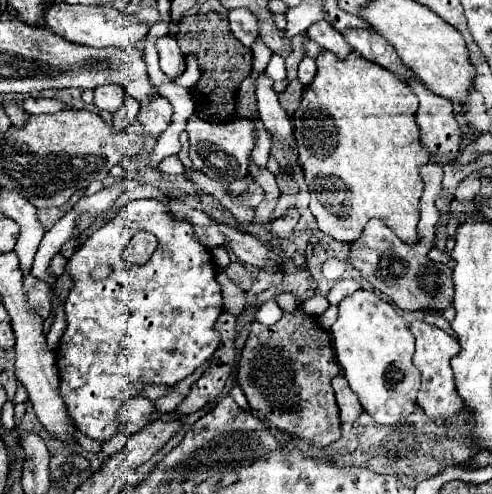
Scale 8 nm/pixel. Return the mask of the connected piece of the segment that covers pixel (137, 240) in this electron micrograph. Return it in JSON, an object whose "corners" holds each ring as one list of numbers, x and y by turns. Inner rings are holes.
{"corners":[[136,234,124,252,124,260,130,264,144,264,156,250,156,238,152,234]]}

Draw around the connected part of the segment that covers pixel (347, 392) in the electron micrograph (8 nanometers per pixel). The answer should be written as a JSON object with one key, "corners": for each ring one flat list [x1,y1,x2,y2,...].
{"corners":[[338,374,332,380,332,388,336,392,336,402,338,402,338,408,340,408,340,420,352,424,362,414,358,396,348,388,348,382,344,380,342,374]]}

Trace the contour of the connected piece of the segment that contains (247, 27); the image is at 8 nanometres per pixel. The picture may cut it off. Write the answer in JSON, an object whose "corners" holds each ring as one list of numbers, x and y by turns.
{"corners":[[230,10,230,26,234,36,244,44,246,50,252,50,252,44,258,40,258,20,256,16,246,10]]}

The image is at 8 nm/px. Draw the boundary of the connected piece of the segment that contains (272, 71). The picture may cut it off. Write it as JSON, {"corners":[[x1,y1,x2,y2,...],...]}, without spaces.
{"corners":[[272,56,268,68,266,68,266,74,272,78,272,80,284,80,286,78,286,66,284,66,284,58,280,56]]}

